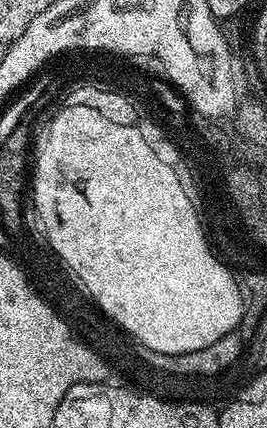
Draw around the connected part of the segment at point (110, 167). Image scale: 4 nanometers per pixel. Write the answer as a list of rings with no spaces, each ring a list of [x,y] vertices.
[[[73,108],[73,112],[64,112],[58,125],[46,123],[43,130],[45,137],[38,148],[36,145],[35,167],[31,172],[31,204],[37,207],[37,216],[45,227],[45,236],[50,244],[48,247],[54,257],[64,267],[71,269],[74,277],[85,285],[93,304],[113,324],[128,332],[143,346],[167,355],[203,350],[234,331],[243,319],[243,295],[237,287],[233,288],[232,282],[227,282],[227,277],[220,269],[209,268],[217,266],[218,262],[210,257],[210,252],[204,252],[201,236],[193,236],[193,212],[185,212],[185,196],[177,196],[177,180],[169,180],[169,172],[161,172],[161,163],[155,162],[153,152],[145,148],[141,136],[137,136],[137,132],[129,132],[129,128],[117,128],[117,124],[101,120],[101,116],[97,116],[97,112],[89,112],[89,108]]]

